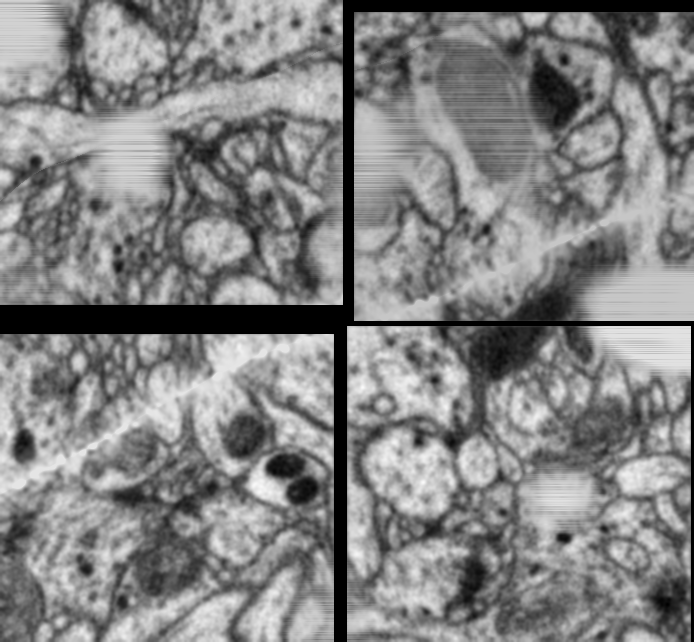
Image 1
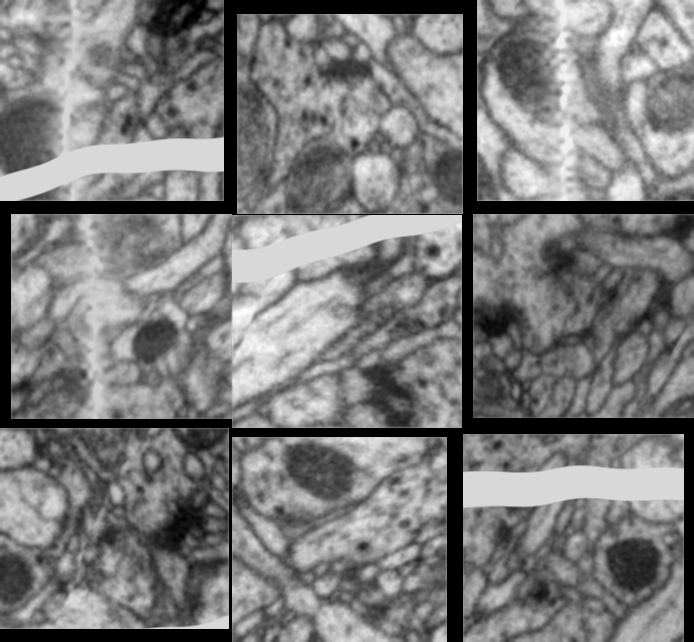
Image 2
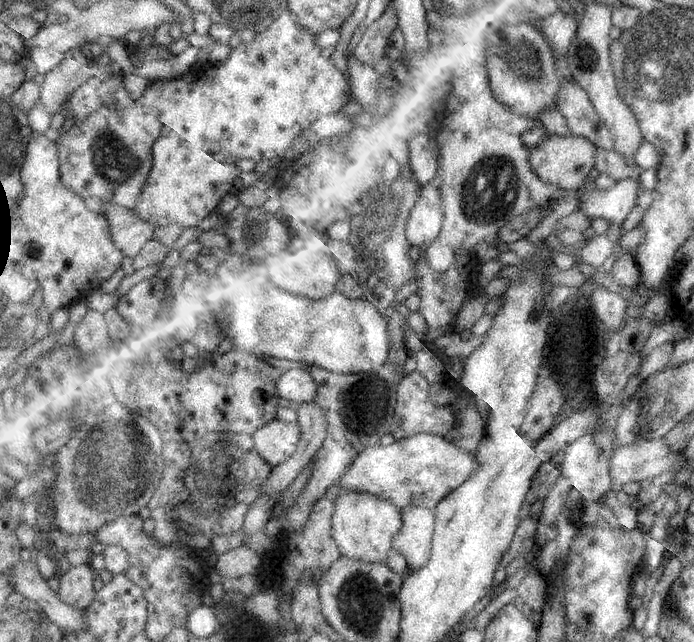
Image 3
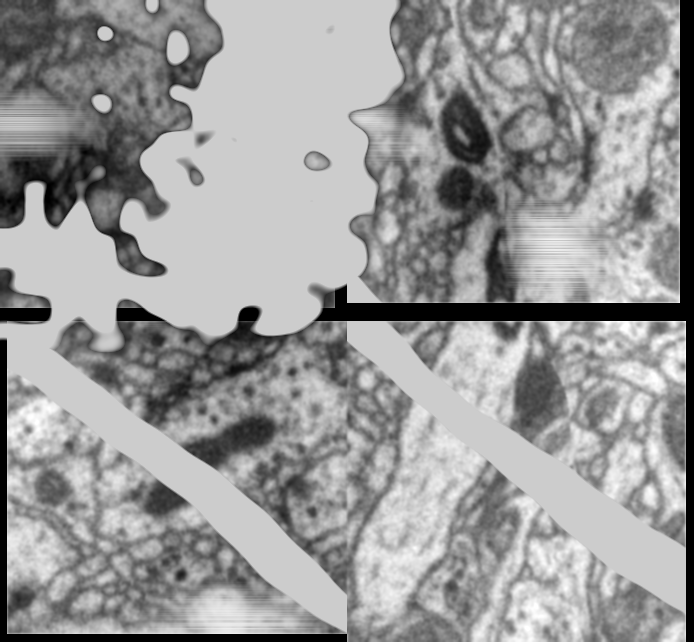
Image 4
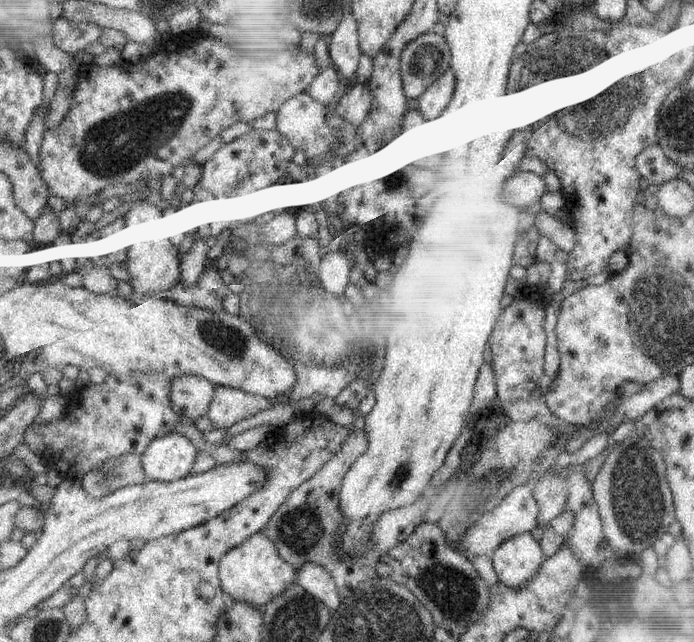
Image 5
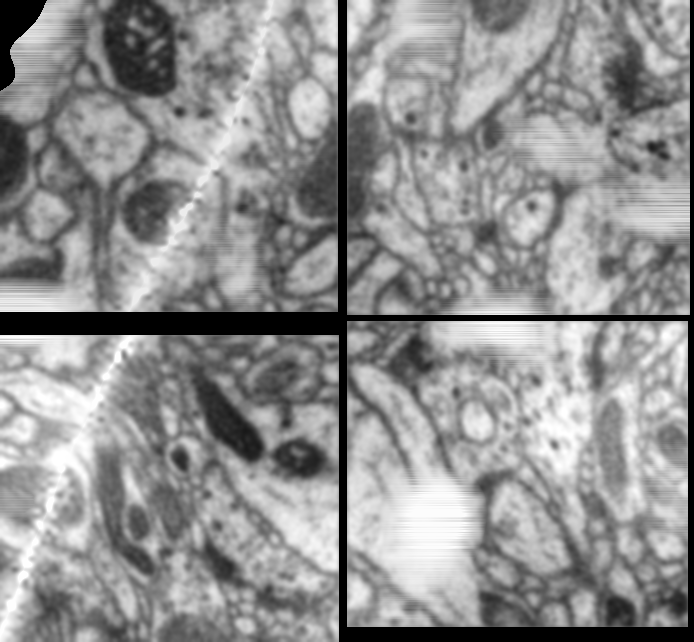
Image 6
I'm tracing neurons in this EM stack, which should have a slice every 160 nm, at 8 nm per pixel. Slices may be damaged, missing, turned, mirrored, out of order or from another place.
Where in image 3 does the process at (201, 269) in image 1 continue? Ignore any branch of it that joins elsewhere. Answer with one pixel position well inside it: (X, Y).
(310, 273)

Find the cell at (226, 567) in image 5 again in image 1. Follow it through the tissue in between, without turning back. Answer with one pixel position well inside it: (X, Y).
(230, 429)

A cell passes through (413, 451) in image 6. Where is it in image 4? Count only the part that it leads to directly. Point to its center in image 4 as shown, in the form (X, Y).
(515, 14)

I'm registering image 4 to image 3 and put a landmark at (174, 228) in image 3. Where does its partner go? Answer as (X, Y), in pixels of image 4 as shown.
(114, 549)

